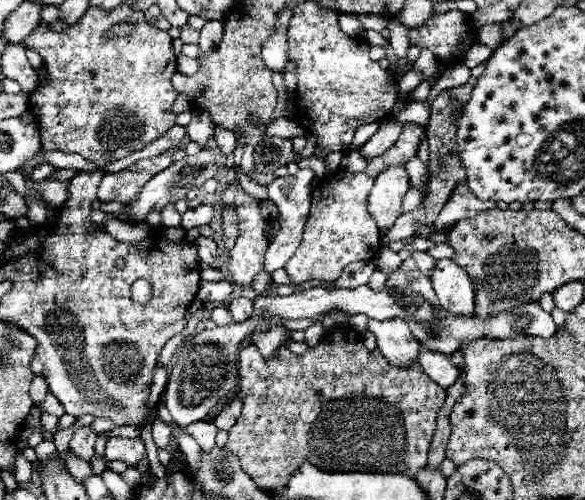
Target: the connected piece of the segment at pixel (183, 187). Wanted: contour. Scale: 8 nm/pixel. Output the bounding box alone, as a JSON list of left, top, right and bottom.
[128,146,218,222]

